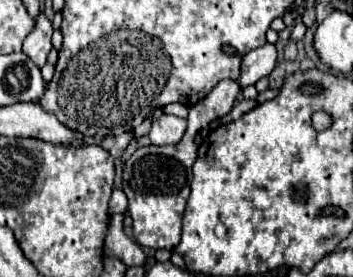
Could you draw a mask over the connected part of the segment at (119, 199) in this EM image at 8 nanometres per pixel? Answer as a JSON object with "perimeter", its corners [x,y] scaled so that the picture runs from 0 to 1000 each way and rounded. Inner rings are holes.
{"perimeter":[[[320,679],[309,758],[314,758],[314,773],[326,773],[326,765],[348,773],[360,758],[360,708],[354,708],[354,693],[343,679]]]}

